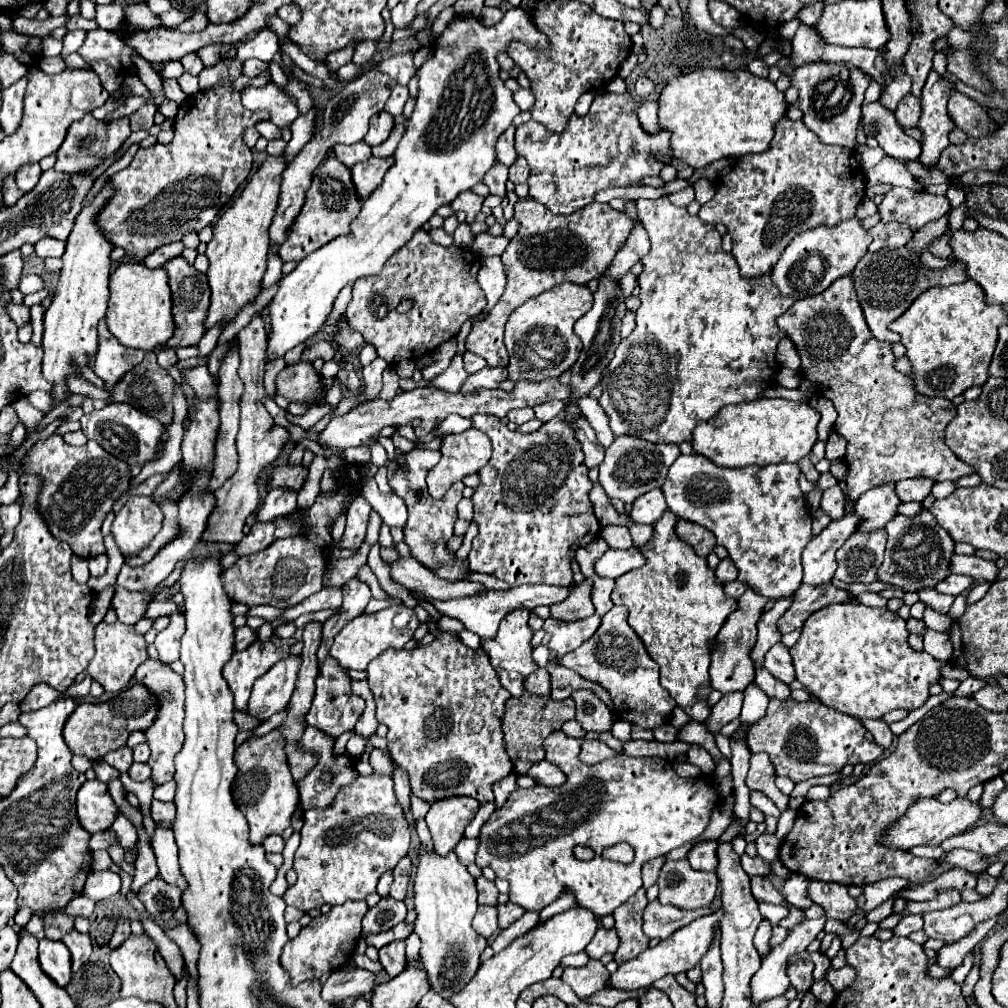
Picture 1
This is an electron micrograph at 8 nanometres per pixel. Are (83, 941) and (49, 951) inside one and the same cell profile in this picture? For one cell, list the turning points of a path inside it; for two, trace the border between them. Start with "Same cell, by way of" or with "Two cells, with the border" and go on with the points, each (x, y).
Two cells, with the border (62, 941), (66, 945), (66, 948), (68, 948), (68, 950), (70, 951), (71, 969), (73, 973)

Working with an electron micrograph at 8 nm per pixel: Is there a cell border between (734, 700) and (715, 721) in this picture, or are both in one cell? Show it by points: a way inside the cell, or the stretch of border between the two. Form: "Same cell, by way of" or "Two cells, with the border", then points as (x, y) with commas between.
Same cell, by way of (726, 711)

